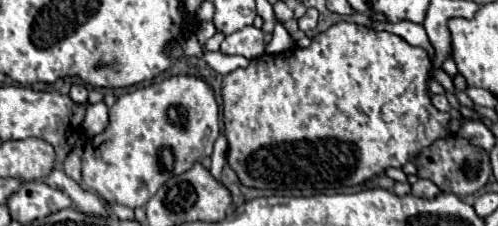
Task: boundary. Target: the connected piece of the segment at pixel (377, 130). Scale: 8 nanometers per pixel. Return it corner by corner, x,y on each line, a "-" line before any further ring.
339,21
335,25
331,25
327,31
315,35
311,39
311,45
301,49
301,47
293,47
289,53
281,53
281,55
261,55
249,61
249,65
245,69
235,69
231,73
227,73
221,81
221,97
223,97
223,133
227,137
229,149
227,149
227,161
231,165
231,169
237,173
239,181
245,187
255,187
255,189
273,189
273,191
309,191
309,189
343,189
343,187
355,187
361,185
363,181
367,181
373,175
383,173
389,167
401,167
407,161
415,159
421,149
429,147
435,139
445,137
447,135
447,113
437,111
431,105
429,93
427,93
427,79
434,77
444,87
446,92
454,93
458,96
459,103
462,106
472,108
473,101
464,91
458,90
454,85
450,76
442,69
433,69
431,59
427,55
425,49
421,47
413,47
409,45
405,39
401,39
395,33
387,33
387,31
375,31
371,27
363,27
357,23
347,23
347,21

